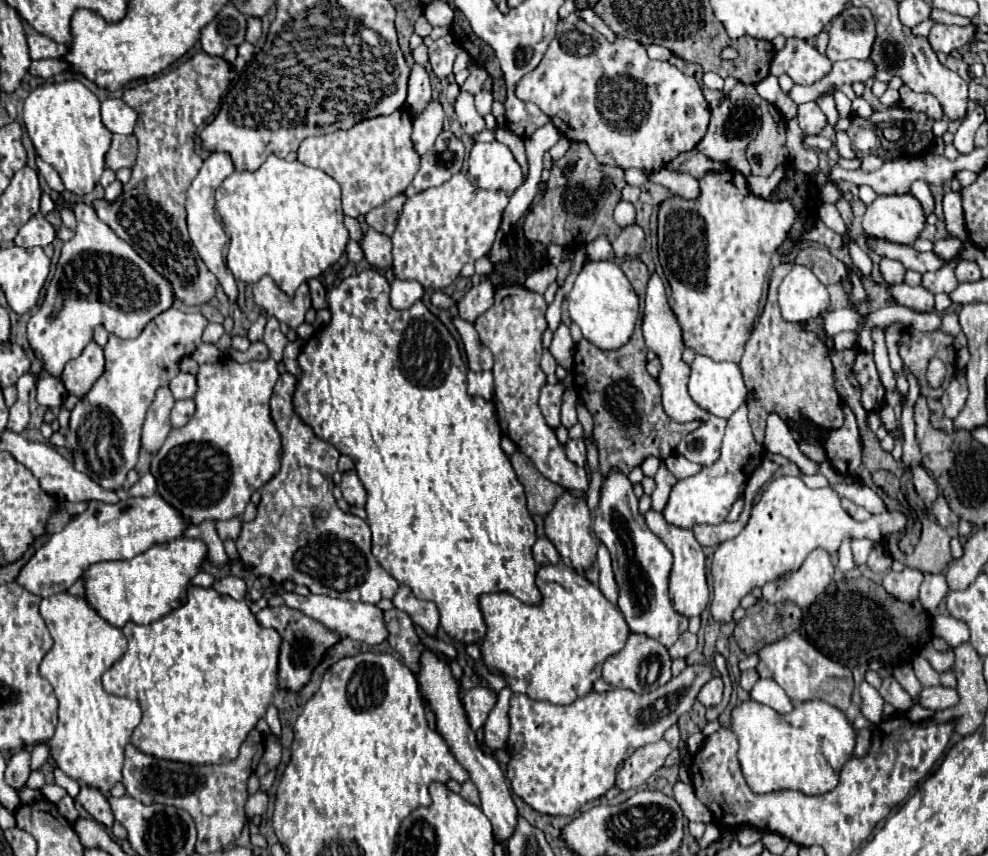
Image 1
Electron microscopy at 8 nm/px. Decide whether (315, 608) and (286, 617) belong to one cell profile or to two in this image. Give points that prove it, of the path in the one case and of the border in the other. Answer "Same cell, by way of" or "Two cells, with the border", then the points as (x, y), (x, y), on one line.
Two cells, with the border (285, 604), (290, 608), (300, 610), (306, 616), (318, 620), (318, 622), (333, 630)

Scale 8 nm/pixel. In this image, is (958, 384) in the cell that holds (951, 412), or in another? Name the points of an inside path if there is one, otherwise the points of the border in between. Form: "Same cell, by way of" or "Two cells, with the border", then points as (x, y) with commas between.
Same cell, by way of (954, 398)

